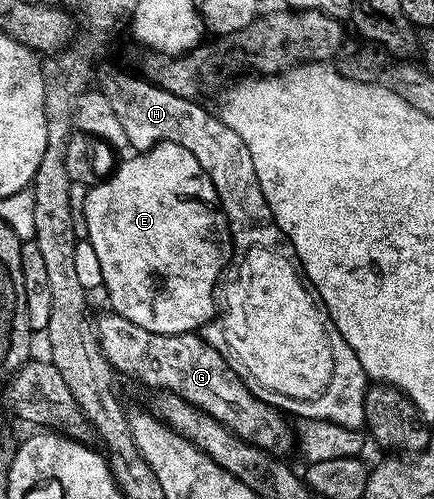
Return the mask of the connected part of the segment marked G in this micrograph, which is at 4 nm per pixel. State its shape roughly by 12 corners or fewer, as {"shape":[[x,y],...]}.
{"shape":[[97,321],[116,374],[177,394],[266,453],[288,418],[198,332]]}

